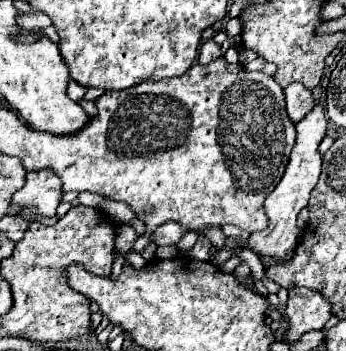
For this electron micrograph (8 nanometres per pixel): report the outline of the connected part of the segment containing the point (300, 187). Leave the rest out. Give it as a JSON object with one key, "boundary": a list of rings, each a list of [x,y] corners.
{"boundary":[[[315,106],[311,114],[307,114],[299,124],[297,124],[297,140],[295,146],[291,150],[291,158],[289,164],[285,168],[285,174],[281,178],[281,182],[275,186],[275,190],[265,198],[265,214],[269,218],[269,226],[261,232],[255,232],[247,238],[247,242],[243,244],[245,248],[253,250],[257,256],[269,256],[273,258],[277,264],[287,264],[289,260],[289,252],[293,252],[299,244],[302,230],[297,228],[295,220],[301,208],[307,206],[309,194],[315,188],[319,174],[321,174],[321,154],[319,154],[319,142],[323,140],[327,130],[327,118],[323,114],[321,106]]]}

